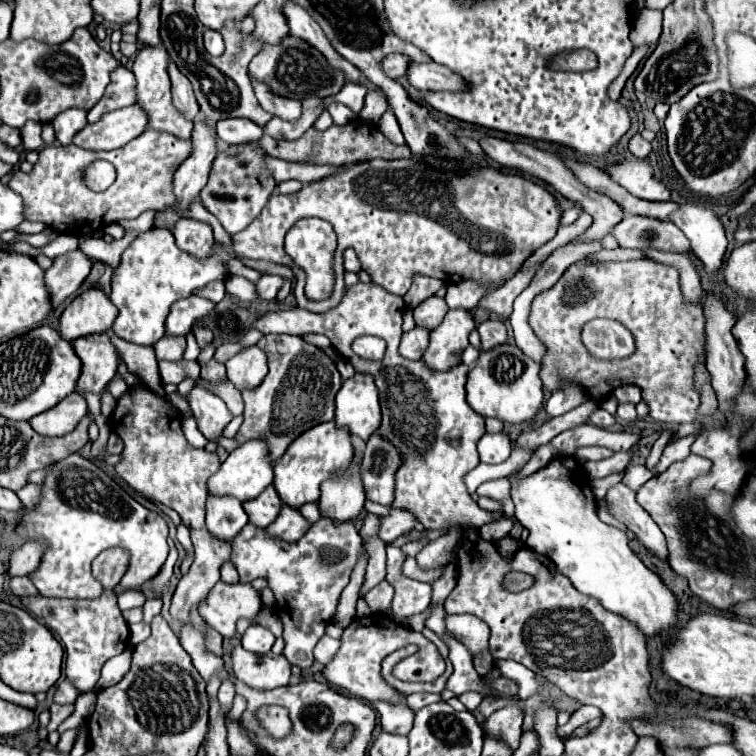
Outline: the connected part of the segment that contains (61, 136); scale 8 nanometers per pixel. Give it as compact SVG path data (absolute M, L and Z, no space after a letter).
M69 108L63 114L57 114L53 120L55 132L57 132L57 142L67 146L71 144L71 138L87 124L87 108Z

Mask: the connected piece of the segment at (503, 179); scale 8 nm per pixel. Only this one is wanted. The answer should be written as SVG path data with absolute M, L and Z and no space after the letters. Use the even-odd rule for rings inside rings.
M369 160L359 162L345 172L339 172L335 176L329 176L325 180L305 184L301 192L291 196L273 194L259 214L255 222L233 236L233 246L239 252L239 256L253 258L253 260L267 260L283 266L291 266L295 276L295 300L299 308L305 308L309 312L327 312L335 308L342 300L345 293L345 281L343 266L343 252L347 248L353 248L361 260L363 270L371 272L371 278L375 284L383 286L387 292L403 296L413 278L417 274L431 276L447 282L447 276L451 282L461 280L481 280L492 284L503 284L511 279L527 258L527 252L533 252L535 248L549 242L559 226L561 212L557 210L555 198L539 184L525 180L521 176L513 174L499 174L493 168L481 168L471 170L467 176L455 178L453 174L441 174L433 172L429 166L425 166L419 160ZM307 216L317 216L321 220L327 220L333 224L333 230L337 232L337 252L335 252L335 284L331 297L327 302L309 302L303 294L303 286L306 285L306 274L283 250L283 238L287 230L293 226L293 220L301 220Z

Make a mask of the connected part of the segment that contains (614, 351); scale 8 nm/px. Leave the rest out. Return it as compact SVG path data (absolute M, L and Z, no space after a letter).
M595 318L583 326L583 346L597 360L621 360L635 352L635 336L621 322Z

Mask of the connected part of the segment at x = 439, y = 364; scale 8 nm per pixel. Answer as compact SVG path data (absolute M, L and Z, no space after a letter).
M465 308L449 310L443 318L443 324L439 324L431 332L431 346L423 354L423 360L427 362L427 366L431 366L433 370L449 370L451 366L457 366L461 362L461 352L469 346L469 334L475 328L477 328L477 324L475 324L475 318L469 310L465 310Z

